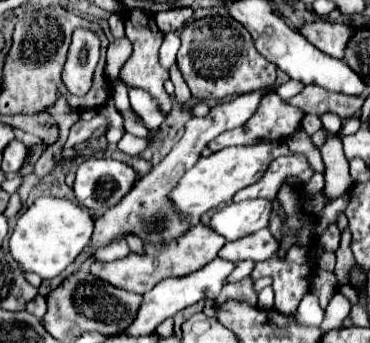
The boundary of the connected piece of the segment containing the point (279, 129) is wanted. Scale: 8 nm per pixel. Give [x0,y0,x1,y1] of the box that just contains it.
[209,94,303,152]

